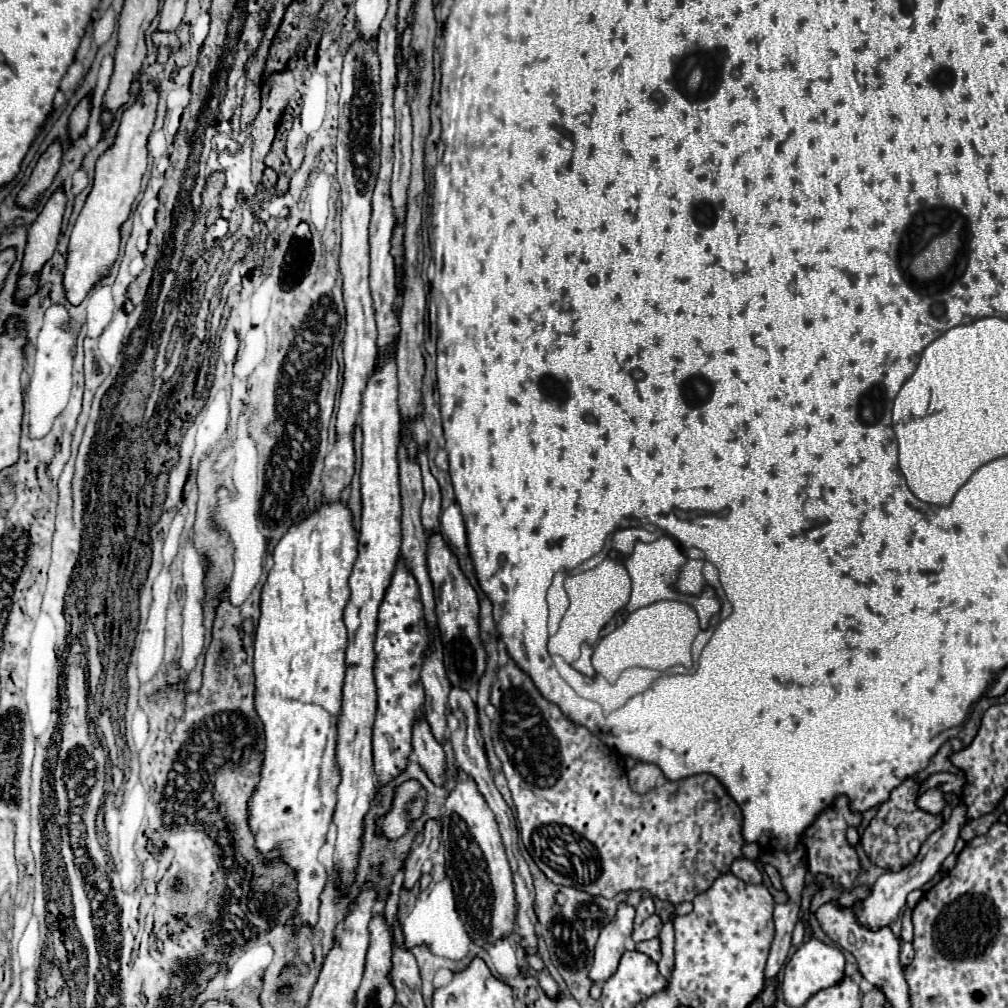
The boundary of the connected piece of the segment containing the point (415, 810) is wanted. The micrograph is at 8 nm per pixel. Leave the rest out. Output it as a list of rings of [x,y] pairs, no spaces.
[[[415,778],[405,780],[395,788],[391,810],[377,818],[377,836],[385,836],[387,840],[403,838],[413,824],[423,816],[427,804],[427,790]]]

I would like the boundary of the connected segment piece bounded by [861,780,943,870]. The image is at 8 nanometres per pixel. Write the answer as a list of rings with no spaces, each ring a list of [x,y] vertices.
[[[905,780],[901,786],[897,786],[891,792],[891,798],[879,806],[875,818],[865,828],[861,836],[861,844],[873,864],[881,868],[891,868],[891,870],[899,870],[907,866],[917,856],[923,840],[943,824],[941,816],[931,816],[915,806],[915,800],[919,796],[917,788],[919,784],[915,780]]]

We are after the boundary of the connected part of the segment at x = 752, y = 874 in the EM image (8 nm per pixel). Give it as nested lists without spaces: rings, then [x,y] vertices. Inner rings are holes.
[[[747,858],[735,860],[731,864],[731,874],[735,874],[737,878],[741,878],[747,884],[761,884],[763,882],[763,874],[755,866],[755,862],[753,860],[747,860]]]

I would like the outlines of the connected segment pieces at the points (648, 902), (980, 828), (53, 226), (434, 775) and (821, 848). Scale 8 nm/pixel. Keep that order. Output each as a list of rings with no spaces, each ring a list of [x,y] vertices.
[[[643,898],[637,906],[637,916],[635,916],[635,924],[641,924],[645,918],[649,918],[655,912],[655,904],[653,898]]]
[[[991,812],[991,814],[985,814],[985,816],[977,818],[977,820],[969,820],[967,826],[963,826],[963,830],[961,830],[961,838],[971,840],[971,838],[975,838],[979,834],[985,834],[997,822],[997,818],[999,818],[997,812]]]
[[[57,190],[49,198],[45,208],[41,210],[39,218],[29,228],[27,248],[25,248],[25,258],[23,258],[23,272],[17,282],[19,302],[23,302],[29,294],[37,290],[37,272],[55,252],[61,220],[63,220],[63,210],[65,210],[65,194]]]
[[[419,718],[419,722],[415,722],[413,756],[435,784],[441,786],[445,782],[445,752],[441,744],[435,742],[431,726],[427,726],[425,718]]]
[[[839,796],[831,806],[827,806],[817,820],[803,832],[801,844],[807,850],[807,866],[811,874],[827,874],[835,884],[851,890],[855,880],[861,876],[861,864],[855,846],[851,846],[845,838],[845,832],[849,826],[857,826],[861,822],[861,814],[853,812],[849,806],[847,796]]]

